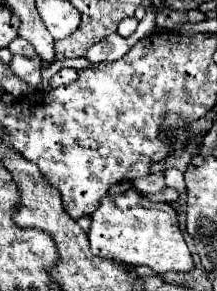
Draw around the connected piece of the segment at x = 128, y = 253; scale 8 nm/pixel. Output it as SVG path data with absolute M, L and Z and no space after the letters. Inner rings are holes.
M135 188L117 196L117 200L103 200L91 216L91 252L99 258L109 258L125 266L149 266L157 274L165 274L169 270L193 270L195 264L179 228L177 212L169 204L157 204L157 208L147 206L149 202Z

